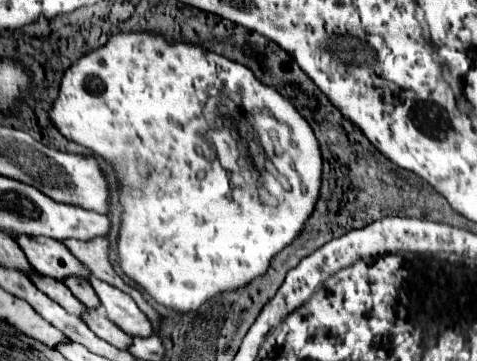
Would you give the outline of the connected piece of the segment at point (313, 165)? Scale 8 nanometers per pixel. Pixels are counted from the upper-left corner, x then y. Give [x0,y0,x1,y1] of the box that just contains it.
[49,32,321,312]

